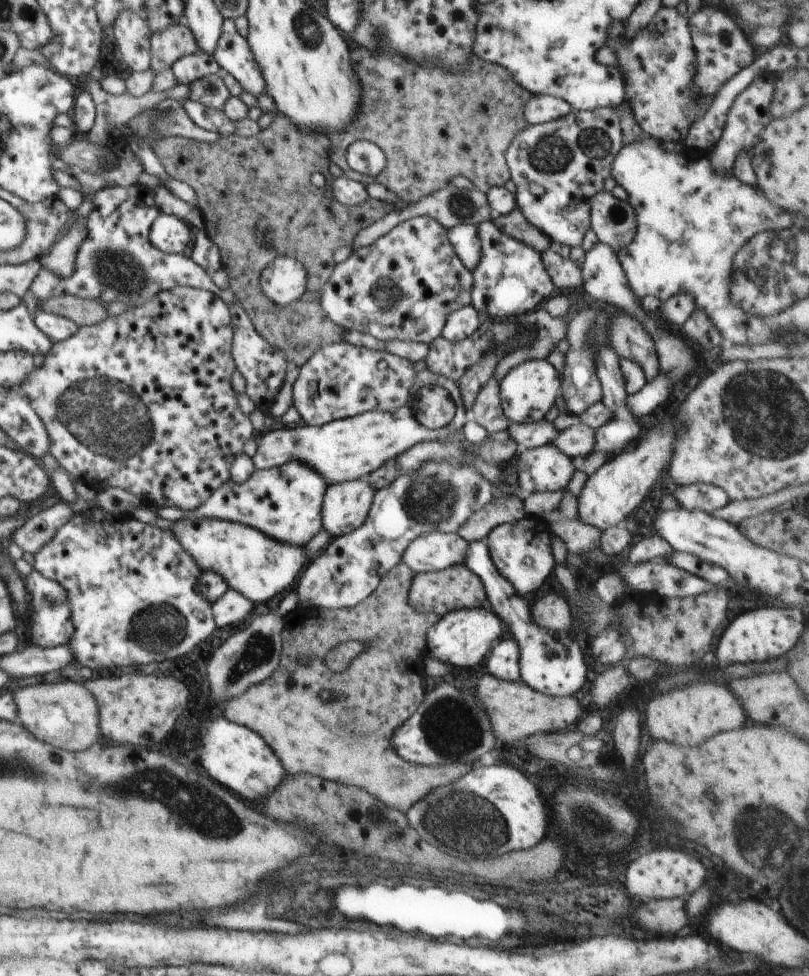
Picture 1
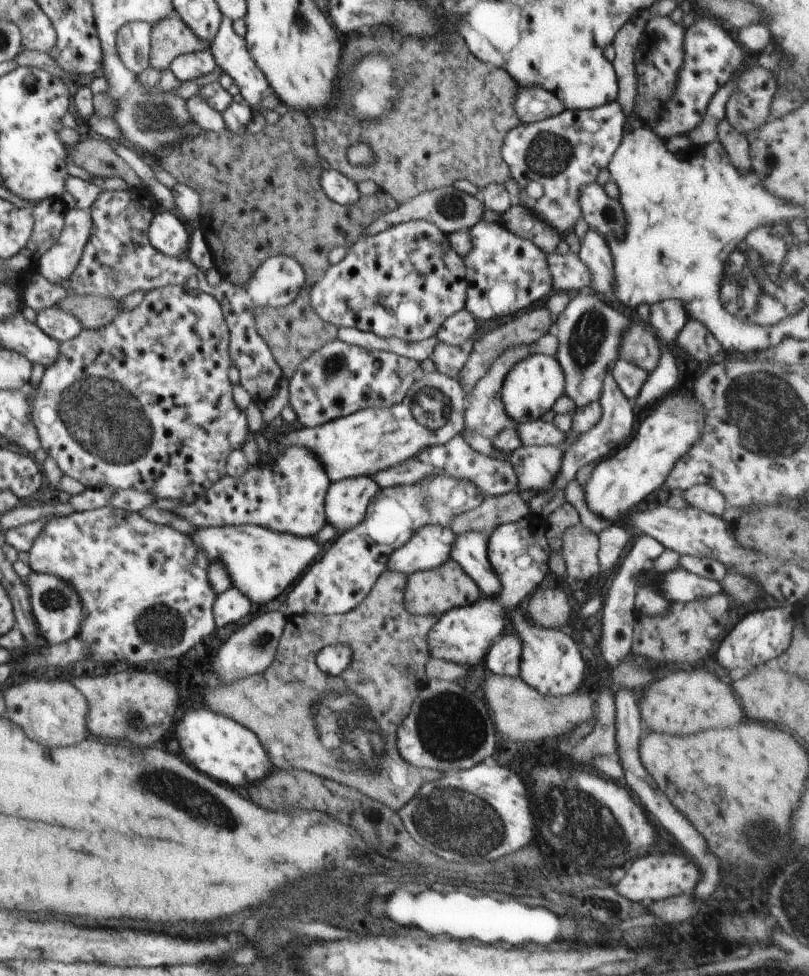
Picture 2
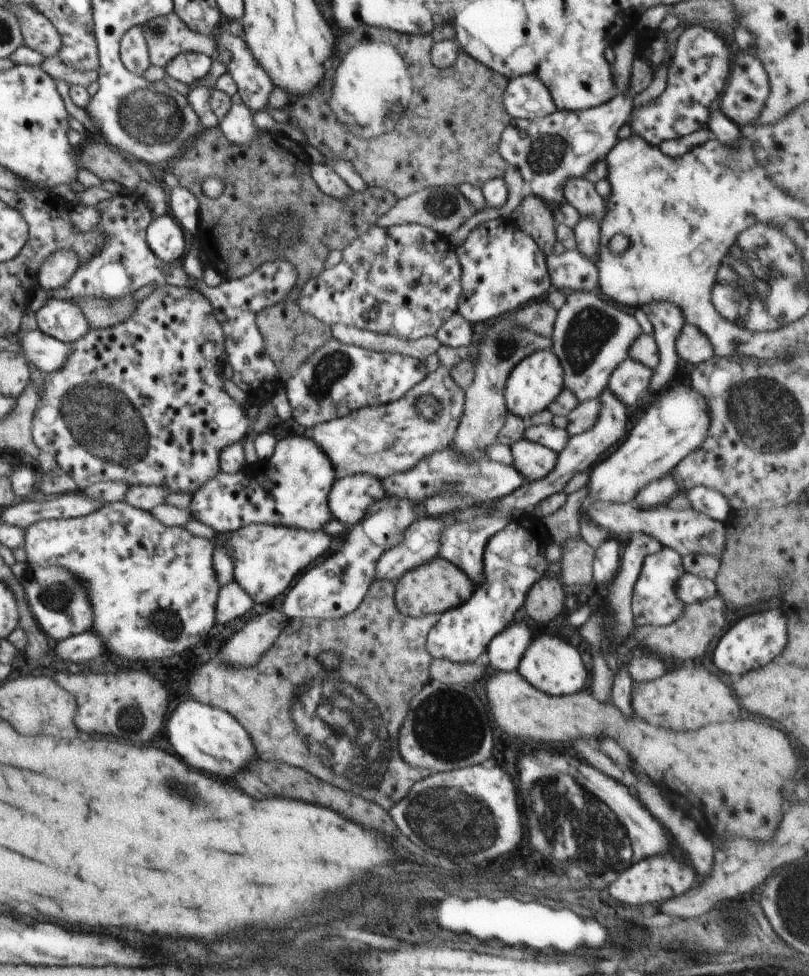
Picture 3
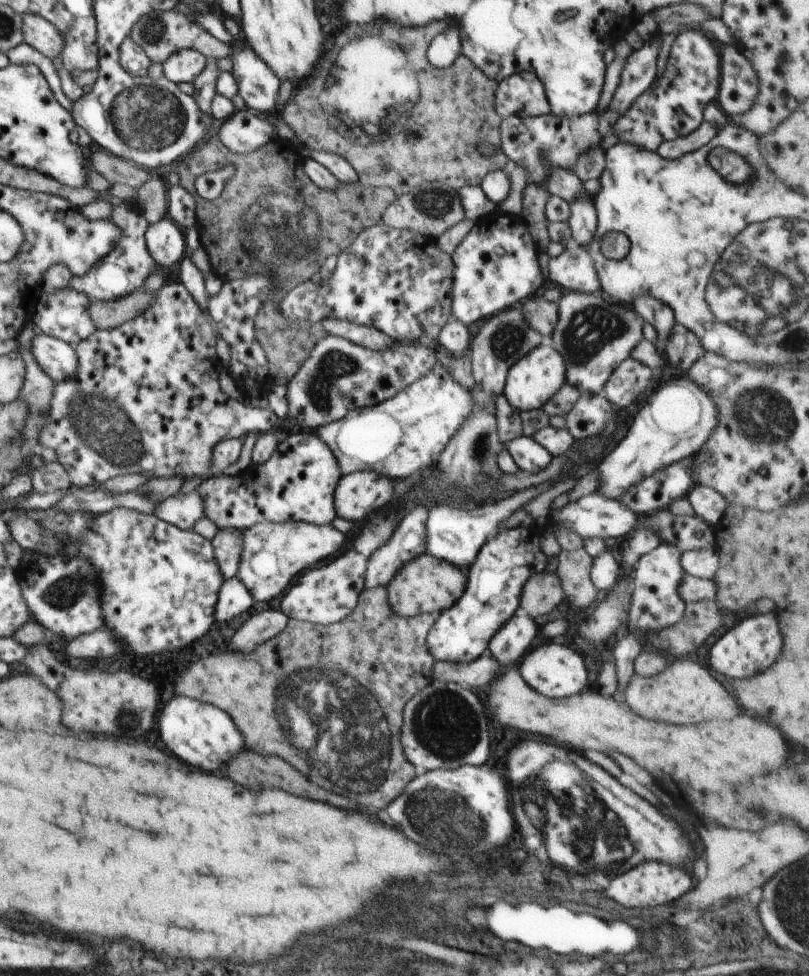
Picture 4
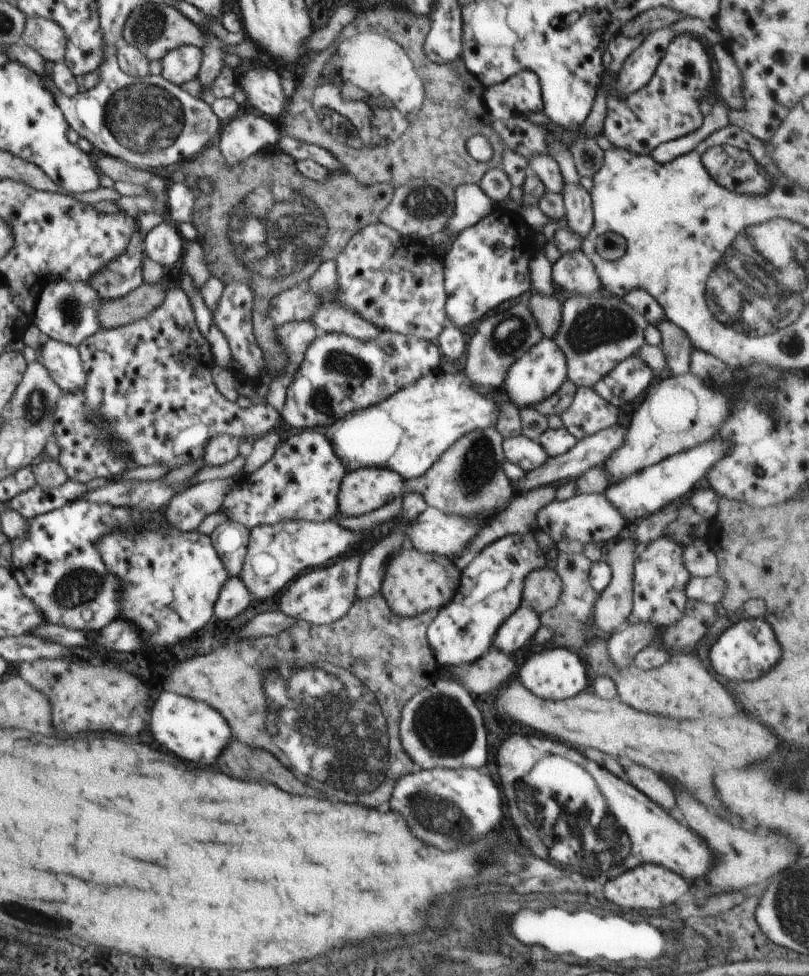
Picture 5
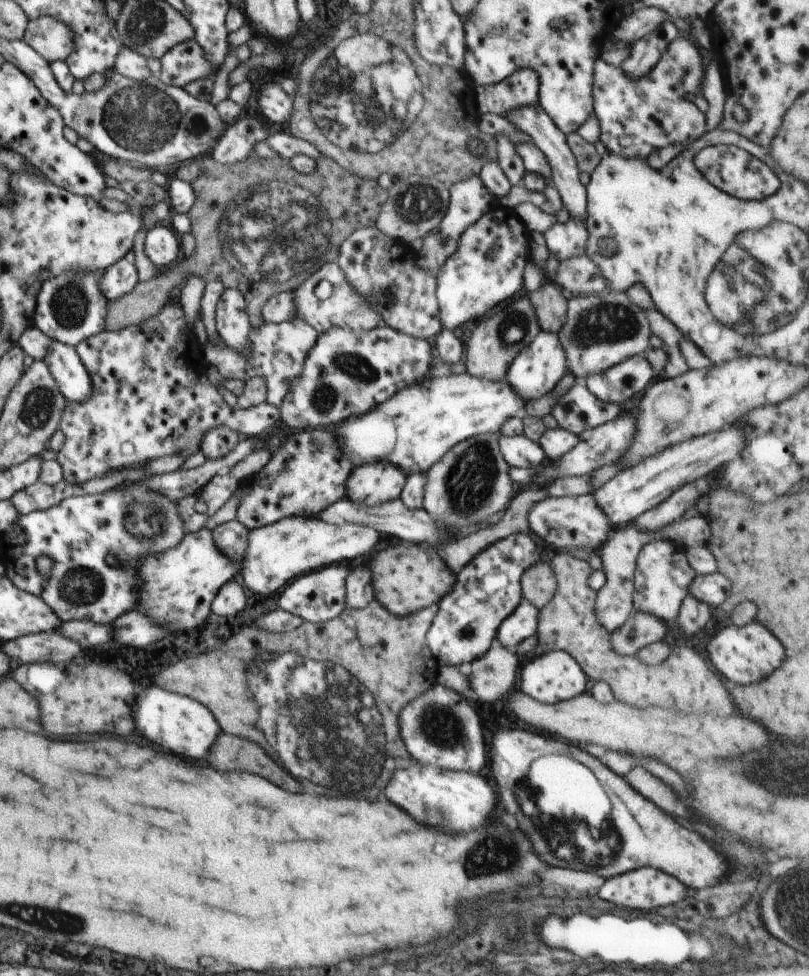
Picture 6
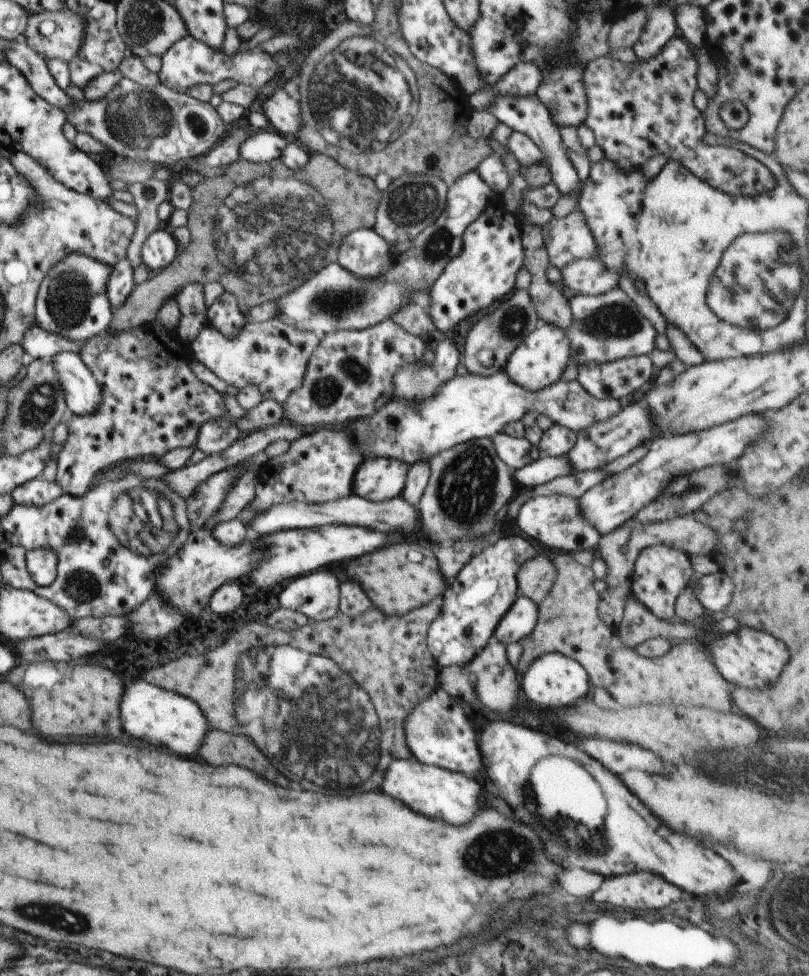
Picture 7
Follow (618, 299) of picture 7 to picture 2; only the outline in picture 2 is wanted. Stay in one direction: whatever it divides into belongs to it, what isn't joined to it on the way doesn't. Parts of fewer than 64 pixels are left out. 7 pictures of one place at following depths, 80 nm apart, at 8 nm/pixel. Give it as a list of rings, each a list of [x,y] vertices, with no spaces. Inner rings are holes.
[[[596,292],[571,294],[569,305],[555,319],[554,332],[559,340],[556,359],[565,376],[563,394],[572,399],[576,409],[599,402],[604,377],[620,358],[621,336],[631,324],[624,314],[602,302]]]

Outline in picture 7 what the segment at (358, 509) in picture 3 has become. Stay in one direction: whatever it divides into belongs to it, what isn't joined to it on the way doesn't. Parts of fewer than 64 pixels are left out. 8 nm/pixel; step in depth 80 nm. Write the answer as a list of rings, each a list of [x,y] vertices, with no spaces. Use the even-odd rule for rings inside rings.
[[[386,457],[362,461],[354,473],[353,493],[369,501],[387,501],[400,497],[405,487],[409,466]]]

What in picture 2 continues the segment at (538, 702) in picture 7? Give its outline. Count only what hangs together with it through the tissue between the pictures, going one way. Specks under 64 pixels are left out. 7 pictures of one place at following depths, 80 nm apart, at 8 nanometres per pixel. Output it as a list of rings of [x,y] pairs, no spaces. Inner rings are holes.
[[[520,607],[507,612],[511,630],[516,632],[522,643],[519,677],[543,695],[559,697],[576,693],[584,682],[585,657],[574,640],[561,629],[549,629],[529,624],[529,618]]]

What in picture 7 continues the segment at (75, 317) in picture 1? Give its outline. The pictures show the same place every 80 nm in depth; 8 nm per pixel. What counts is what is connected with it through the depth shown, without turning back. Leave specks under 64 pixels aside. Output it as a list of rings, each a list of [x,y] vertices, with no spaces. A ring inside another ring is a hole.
[[[310,153],[310,156],[309,163],[304,168],[298,169],[297,171],[286,167],[280,159],[255,163],[240,158],[236,163],[229,164],[229,166],[225,168],[225,171],[222,172],[222,175],[213,179],[201,178],[201,182],[196,184],[191,192],[193,194],[193,203],[188,210],[188,221],[186,225],[191,234],[189,245],[186,248],[181,248],[176,258],[166,268],[152,275],[152,279],[147,279],[143,283],[135,285],[125,302],[118,306],[117,309],[113,309],[109,332],[115,334],[128,329],[135,329],[136,327],[142,326],[146,327],[148,324],[152,324],[152,322],[156,320],[157,314],[166,300],[174,297],[183,285],[188,283],[202,283],[203,285],[212,281],[222,283],[224,290],[232,293],[237,298],[239,309],[243,313],[247,313],[251,308],[260,306],[272,299],[276,300],[285,297],[291,290],[301,285],[303,281],[310,280],[310,277],[314,276],[314,273],[320,272],[321,268],[324,268],[327,264],[336,263],[339,246],[346,235],[361,227],[372,229],[375,225],[375,214],[383,192],[376,187],[373,178],[358,175],[354,173],[354,171],[349,171],[342,167],[338,161],[331,156],[322,153]],[[248,224],[250,224],[252,228],[256,228],[258,232],[262,232],[261,240],[257,239],[257,237],[260,236],[259,234],[250,231],[250,228],[246,228]]]

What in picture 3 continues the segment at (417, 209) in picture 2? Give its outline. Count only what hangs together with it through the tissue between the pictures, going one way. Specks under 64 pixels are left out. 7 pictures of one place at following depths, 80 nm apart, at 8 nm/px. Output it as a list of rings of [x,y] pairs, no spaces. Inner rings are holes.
[[[457,186],[425,188],[406,198],[397,199],[397,203],[377,220],[376,226],[388,228],[401,224],[418,223],[433,228],[438,234],[449,237],[475,213],[473,204],[459,192]]]

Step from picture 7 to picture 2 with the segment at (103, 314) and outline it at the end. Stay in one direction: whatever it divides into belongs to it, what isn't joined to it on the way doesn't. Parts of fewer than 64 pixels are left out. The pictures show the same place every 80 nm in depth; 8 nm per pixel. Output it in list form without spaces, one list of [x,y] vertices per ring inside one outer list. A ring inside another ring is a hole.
[[[57,306],[38,311],[35,323],[42,332],[59,343],[76,338],[83,329],[82,323],[75,316]]]

